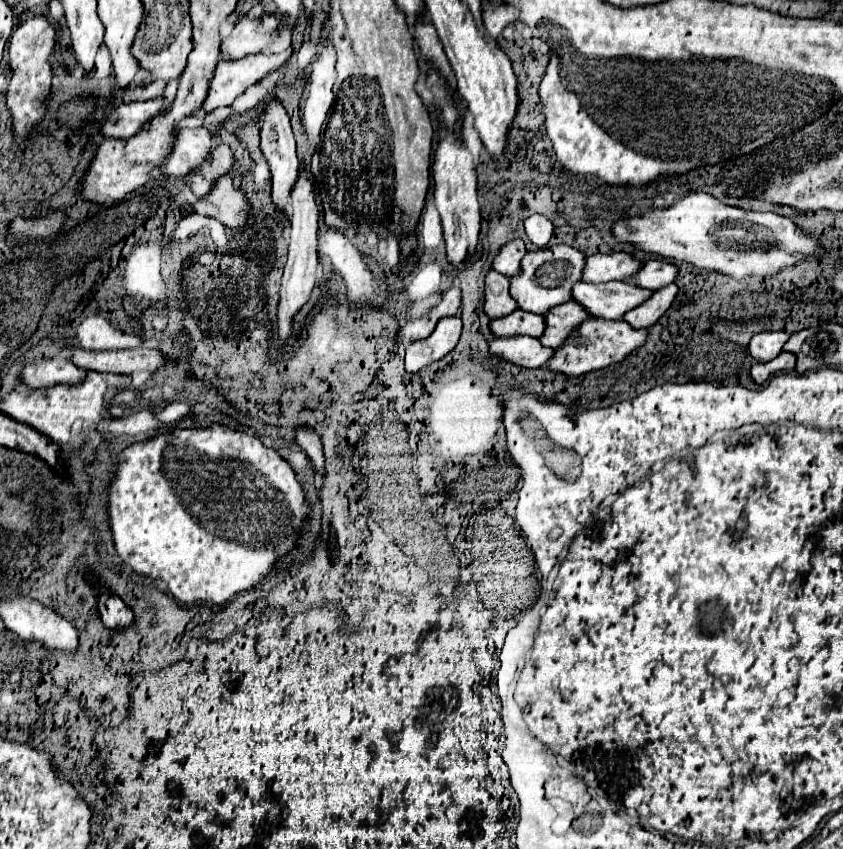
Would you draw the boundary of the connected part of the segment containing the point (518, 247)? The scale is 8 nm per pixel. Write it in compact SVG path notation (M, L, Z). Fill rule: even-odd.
M513 239L509 243L505 243L497 257L493 259L493 269L499 271L501 275L505 277L511 277L511 275L517 275L519 273L519 267L521 267L521 259L525 255L525 245L521 239Z

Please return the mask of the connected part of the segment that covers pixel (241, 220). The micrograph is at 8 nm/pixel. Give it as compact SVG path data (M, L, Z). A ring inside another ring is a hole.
M223 175L221 179L217 179L211 191L197 203L193 203L193 209L201 215L219 219L231 229L243 227L249 217L247 197L239 187L231 183L231 175Z

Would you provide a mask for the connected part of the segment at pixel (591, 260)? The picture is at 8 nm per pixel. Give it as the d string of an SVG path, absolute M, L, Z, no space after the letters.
M609 253L609 255L589 255L585 259L585 271L581 281L587 283L607 283L607 281L625 281L629 275L637 273L641 263L627 253Z

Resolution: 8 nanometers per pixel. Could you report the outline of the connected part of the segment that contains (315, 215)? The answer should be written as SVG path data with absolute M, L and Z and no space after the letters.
M301 161L299 165L299 177L297 183L293 185L291 191L291 245L289 245L289 257L287 265L283 271L283 281L281 281L281 301L279 301L279 341L285 343L291 335L291 319L293 315L307 303L311 289L315 287L315 273L319 265L317 257L317 223L319 223L319 209L315 205L315 191L313 191L313 181L305 173L305 163Z

